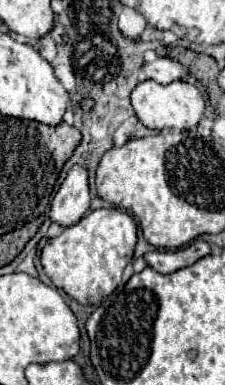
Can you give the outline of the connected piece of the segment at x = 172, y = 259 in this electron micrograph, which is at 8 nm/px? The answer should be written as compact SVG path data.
M195 241L185 249L177 249L177 251L149 251L145 253L145 261L149 267L153 267L157 273L169 275L175 273L183 267L193 265L195 261L199 261L201 257L205 257L209 253L209 245L203 241Z

